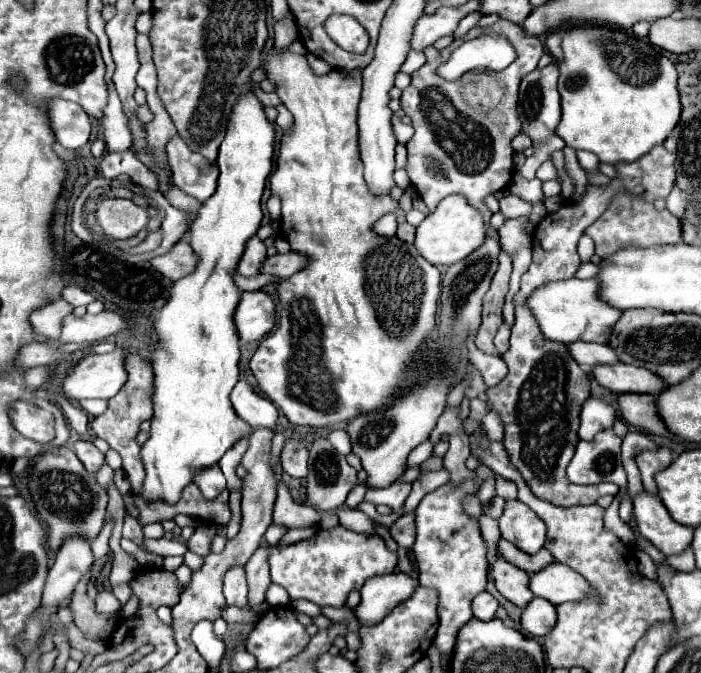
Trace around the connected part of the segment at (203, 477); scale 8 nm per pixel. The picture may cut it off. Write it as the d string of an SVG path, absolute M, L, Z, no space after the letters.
M217 464L209 468L201 468L201 472L195 472L193 482L203 492L205 498L215 498L225 488L225 476Z

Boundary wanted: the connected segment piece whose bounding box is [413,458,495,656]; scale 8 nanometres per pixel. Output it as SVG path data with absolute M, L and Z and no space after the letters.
M481 458L479 466L475 468L475 476L471 480L461 480L457 486L447 482L437 490L429 492L415 510L415 526L417 526L417 540L413 544L415 562L419 566L419 584L425 588L437 590L437 616L439 616L439 630L433 640L433 646L449 656L455 646L455 636L459 628L473 618L471 600L487 588L487 546L481 536L479 522L469 516L463 508L469 496L477 496L481 484L487 478L493 478L493 470L487 468Z

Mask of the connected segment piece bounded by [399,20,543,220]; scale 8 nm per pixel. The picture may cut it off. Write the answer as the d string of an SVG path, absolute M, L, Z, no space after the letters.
M497 20L481 34L495 32L499 36L505 36L517 52L513 64L497 72L497 108L493 108L491 112L473 108L465 98L463 82L445 82L435 74L435 66L443 62L443 58L449 54L449 48L441 52L435 48L427 48L427 62L417 72L413 72L411 84L399 98L405 114L411 116L415 128L413 138L407 142L407 174L417 196L427 204L431 212L445 196L459 192L483 214L485 220L489 220L485 198L495 194L497 190L507 188L511 182L511 140L521 132L521 126L517 124L517 88L523 74L537 68L537 62L543 54L543 44L539 38L527 38L525 34L521 34L521 28L517 28L517 24L507 20Z

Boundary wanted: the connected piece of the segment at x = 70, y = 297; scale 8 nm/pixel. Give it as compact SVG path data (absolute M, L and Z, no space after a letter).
M69 284L69 286L65 286L65 290L63 290L63 298L65 298L71 306L87 306L89 302L95 300L95 296L93 296L91 292L83 290L83 288L77 286L77 284Z

